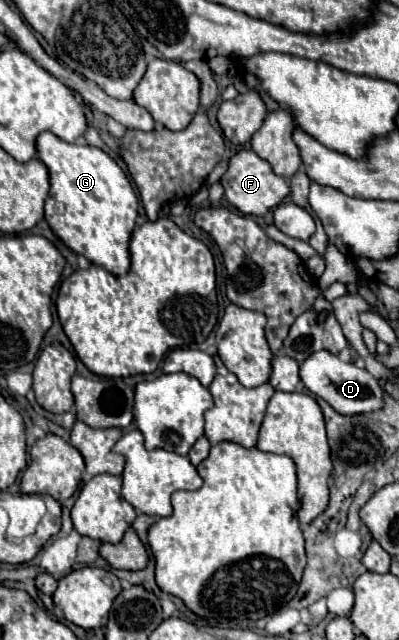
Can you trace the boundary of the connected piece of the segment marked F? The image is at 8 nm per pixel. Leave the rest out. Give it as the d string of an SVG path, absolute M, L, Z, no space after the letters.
M242 149L236 155L232 155L228 171L222 177L222 185L226 189L224 197L228 199L228 203L240 209L244 215L264 215L268 209L280 205L290 195L288 179L276 175L270 163L258 157L252 149Z

